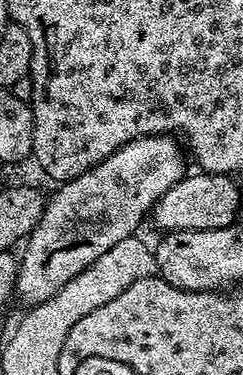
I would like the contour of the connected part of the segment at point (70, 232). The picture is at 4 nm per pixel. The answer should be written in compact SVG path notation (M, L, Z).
M161 135L159 137L139 137L130 143L126 143L122 147L118 147L118 151L114 151L114 155L107 157L102 163L98 163L90 171L86 171L82 175L78 175L74 179L63 182L59 186L60 189L53 197L47 198L44 210L42 211L42 219L38 219L38 223L34 227L34 231L26 238L26 244L23 246L24 253L20 257L20 278L16 284L16 292L19 299L25 301L25 306L31 307L42 303L46 299L50 299L50 295L58 295L58 291L62 291L62 287L66 287L66 283L70 283L70 279L74 279L74 275L78 275L82 271L86 271L86 267L90 267L90 263L94 263L94 259L98 259L105 251L110 251L110 247L114 247L114 243L122 243L122 239L133 236L137 232L136 229L151 214L152 206L158 203L158 199L162 199L162 195L166 195L166 191L170 191L170 187L174 187L174 183L178 183L186 176L184 169L184 157L186 161L186 153L182 148L181 142L172 135Z

